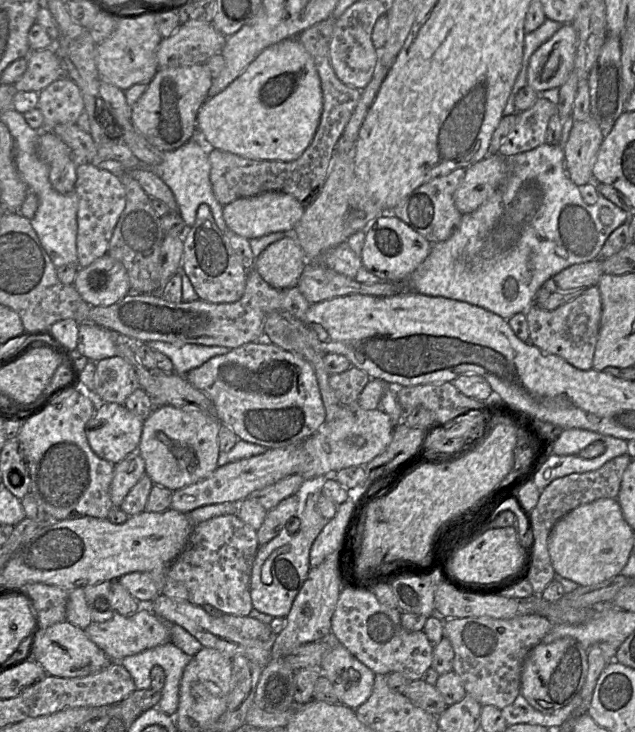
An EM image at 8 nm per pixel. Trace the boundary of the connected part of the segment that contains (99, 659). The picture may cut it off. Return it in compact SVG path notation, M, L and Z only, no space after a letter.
M67 620L43 628L39 622L30 642L29 660L40 663L47 675L56 677L83 677L98 673L113 661L85 633Z

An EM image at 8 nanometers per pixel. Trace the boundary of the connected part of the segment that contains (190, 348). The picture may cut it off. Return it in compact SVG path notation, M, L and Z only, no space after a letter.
M148 341L145 344L154 351L165 354L173 363L174 373L183 377L189 371L203 365L212 357L226 354L231 350L224 346L175 345L164 341Z

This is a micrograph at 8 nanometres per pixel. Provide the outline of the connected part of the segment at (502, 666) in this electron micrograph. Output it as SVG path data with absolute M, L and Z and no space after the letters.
M522 615L511 619L482 616L444 620L443 637L450 641L454 651L452 671L461 678L466 694L481 706L492 705L501 710L512 704L520 694L520 677L528 653L541 643L553 625L547 618L539 615Z

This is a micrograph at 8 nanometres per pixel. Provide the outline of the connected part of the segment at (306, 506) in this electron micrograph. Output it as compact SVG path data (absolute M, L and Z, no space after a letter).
M325 477L305 479L296 493L298 496L296 517L300 520L299 529L295 533L290 533L285 526L276 537L258 548L252 565L250 596L253 608L264 614L286 617L308 576L311 547L328 522L317 507L318 497L322 494L323 478Z

